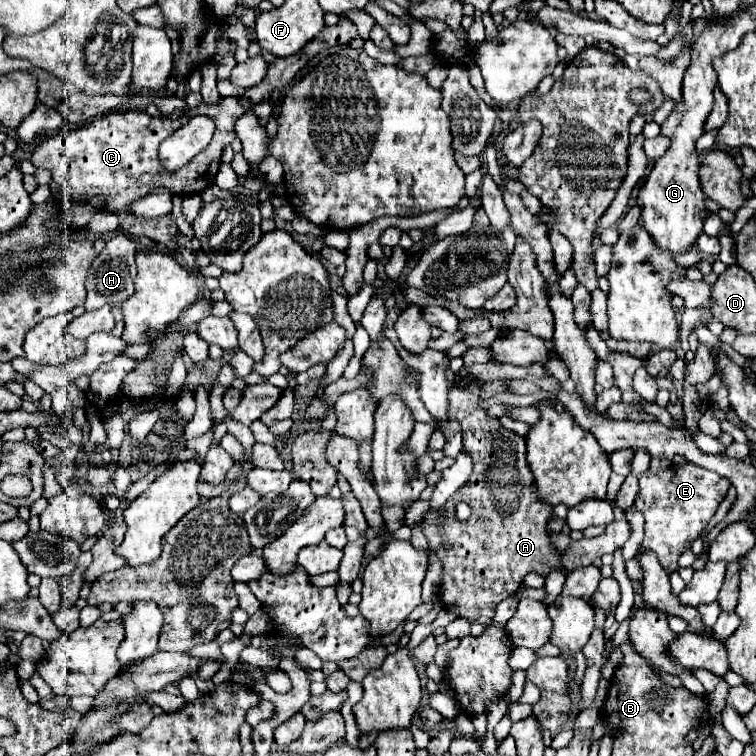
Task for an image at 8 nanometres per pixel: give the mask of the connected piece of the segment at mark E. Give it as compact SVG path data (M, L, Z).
M689 462L681 466L669 466L661 474L641 474L639 494L635 500L635 506L645 516L645 540L641 546L653 550L667 572L677 570L679 554L689 550L691 542L701 536L717 506L725 498L727 488L729 482L725 478L719 478L719 474Z

